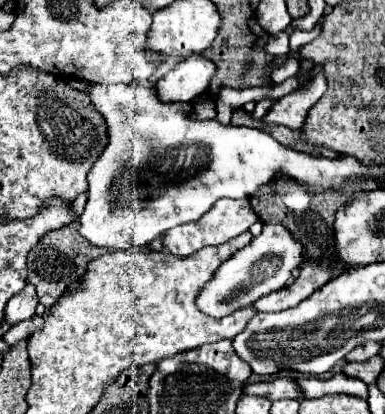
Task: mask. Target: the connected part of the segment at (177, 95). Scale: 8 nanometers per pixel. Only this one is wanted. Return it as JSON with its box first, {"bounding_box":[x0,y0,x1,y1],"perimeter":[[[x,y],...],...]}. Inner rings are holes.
{"bounding_box":[156,54,216,102],"perimeter":[[[194,54],[194,56],[186,56],[182,58],[174,70],[170,70],[164,78],[160,78],[156,82],[156,94],[162,102],[192,102],[194,96],[200,96],[208,90],[208,84],[212,80],[212,76],[216,74],[216,64],[202,56],[202,54]]]}

